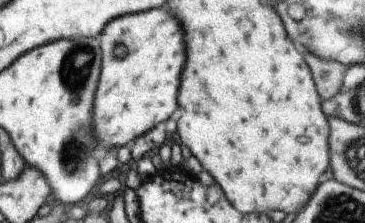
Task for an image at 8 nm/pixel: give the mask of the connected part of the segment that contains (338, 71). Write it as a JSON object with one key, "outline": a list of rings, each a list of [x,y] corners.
{"outline":[[[308,52],[304,54],[304,62],[308,70],[312,72],[311,77],[314,78],[314,86],[316,86],[316,92],[321,101],[332,98],[340,90],[346,66],[341,62],[331,59],[324,60]]]}

